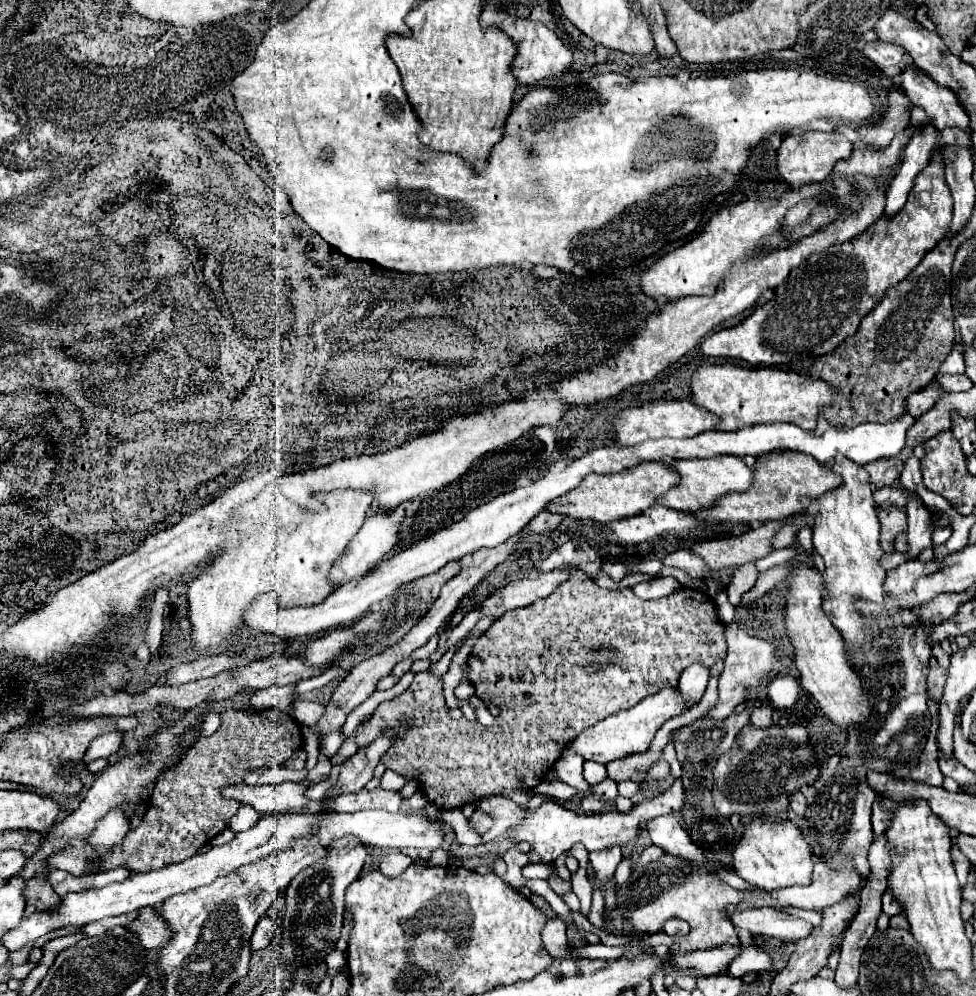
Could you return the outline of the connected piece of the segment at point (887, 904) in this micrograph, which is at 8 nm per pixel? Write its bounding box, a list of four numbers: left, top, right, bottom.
[882,890,902,916]

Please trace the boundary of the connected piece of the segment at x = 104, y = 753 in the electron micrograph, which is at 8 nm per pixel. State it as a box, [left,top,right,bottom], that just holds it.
[84,732,122,764]

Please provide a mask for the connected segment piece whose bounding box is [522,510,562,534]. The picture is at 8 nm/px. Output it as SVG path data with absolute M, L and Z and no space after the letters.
M542 510L542 512L536 514L534 520L528 524L530 530L524 530L522 534L526 534L526 532L546 532L546 530L554 530L554 528L560 524L560 520L562 520L560 514L554 514L554 512Z

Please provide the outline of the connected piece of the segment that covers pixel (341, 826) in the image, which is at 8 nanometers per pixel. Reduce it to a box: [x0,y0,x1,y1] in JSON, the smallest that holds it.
[2,810,448,952]

